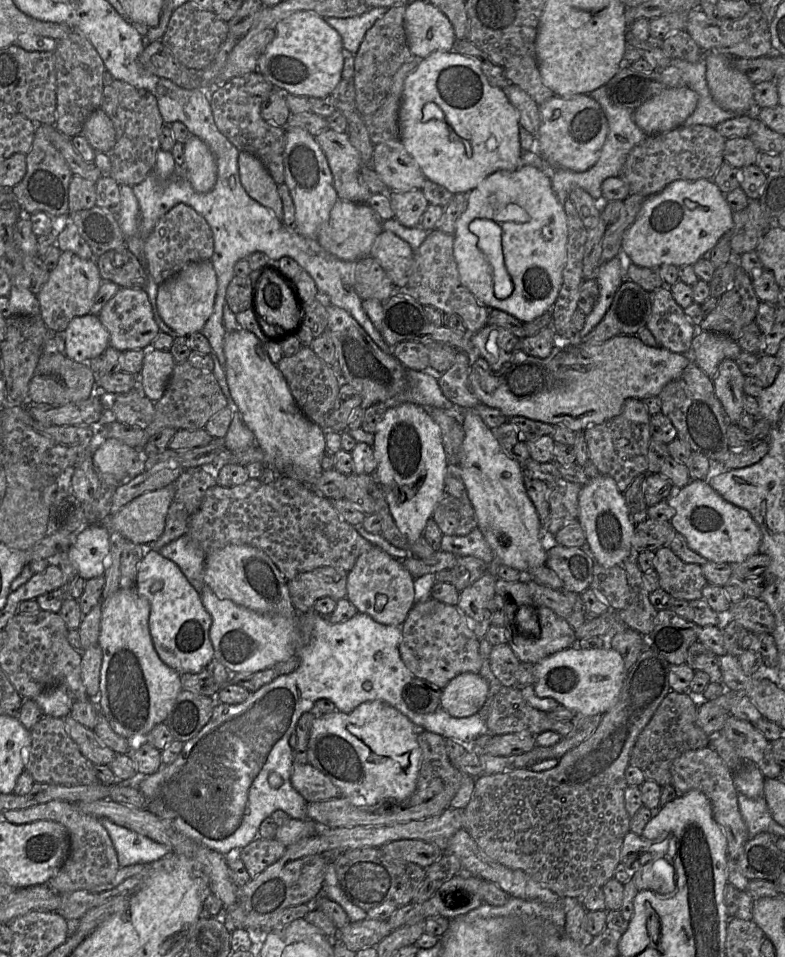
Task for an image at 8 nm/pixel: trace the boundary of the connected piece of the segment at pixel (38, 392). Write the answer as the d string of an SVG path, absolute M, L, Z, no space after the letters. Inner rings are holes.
M58 351L45 352L29 383L29 399L36 404L65 405L86 400L95 390L96 374L86 363L75 362Z

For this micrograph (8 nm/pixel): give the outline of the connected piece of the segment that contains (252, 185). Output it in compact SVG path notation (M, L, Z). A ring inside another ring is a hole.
M241 151L238 156L238 169L241 184L247 194L271 209L283 223L282 200L278 193L278 184L262 161L252 153Z

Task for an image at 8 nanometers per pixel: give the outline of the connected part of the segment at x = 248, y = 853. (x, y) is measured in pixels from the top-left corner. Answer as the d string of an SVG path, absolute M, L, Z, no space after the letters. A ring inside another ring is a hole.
M256 838L241 849L239 858L251 879L257 877L268 866L278 861L287 847L275 839Z

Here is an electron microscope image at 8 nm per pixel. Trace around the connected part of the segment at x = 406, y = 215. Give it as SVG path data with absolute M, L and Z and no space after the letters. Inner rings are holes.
M421 189L408 192L388 191L394 218L406 227L419 225L422 214L430 204Z

